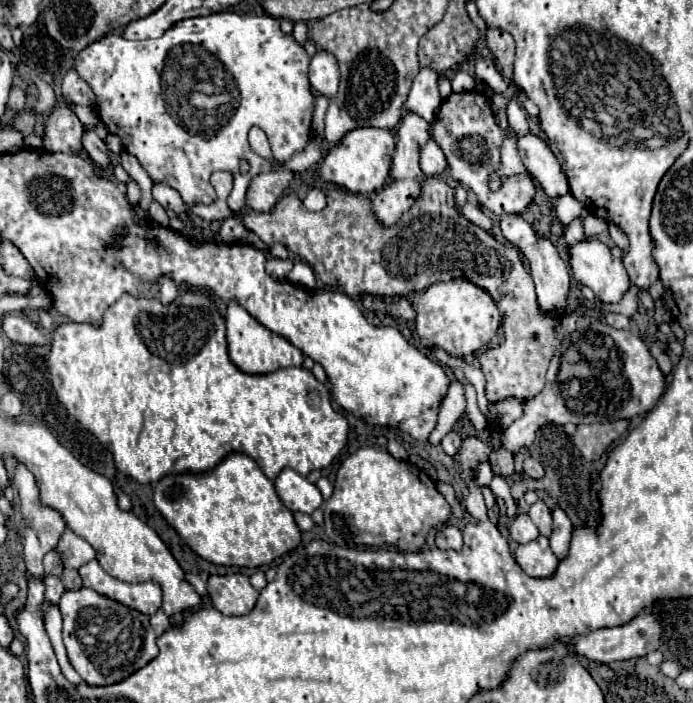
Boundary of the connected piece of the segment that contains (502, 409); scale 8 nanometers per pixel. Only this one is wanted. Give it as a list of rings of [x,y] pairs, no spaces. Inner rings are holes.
[[[508,398],[508,400],[496,402],[496,404],[494,404],[494,410],[500,412],[500,414],[504,414],[504,418],[502,418],[502,422],[500,422],[498,426],[508,426],[508,424],[512,424],[516,418],[520,418],[520,416],[522,416],[522,406],[524,406],[524,402],[520,402],[520,400],[516,400],[516,398]]]

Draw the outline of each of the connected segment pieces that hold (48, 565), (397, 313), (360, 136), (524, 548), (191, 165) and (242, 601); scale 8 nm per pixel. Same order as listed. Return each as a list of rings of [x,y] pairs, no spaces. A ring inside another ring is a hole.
[[[50,550],[46,556],[44,556],[44,570],[46,574],[52,574],[52,576],[62,576],[62,560],[60,560],[60,554],[56,550]]]
[[[366,296],[364,298],[364,306],[368,310],[374,310],[374,312],[384,312],[384,314],[390,314],[394,316],[396,320],[412,320],[416,316],[416,312],[412,310],[410,302],[406,298],[378,298],[378,296]]]
[[[356,128],[356,130],[350,130],[344,136],[344,140],[326,154],[318,174],[322,180],[344,186],[350,192],[370,194],[384,186],[392,166],[392,154],[394,154],[394,136],[390,130]]]
[[[538,536],[536,540],[516,548],[516,562],[532,578],[550,578],[556,572],[558,558],[548,546],[548,538]]]
[[[236,12],[180,20],[156,40],[126,40],[120,34],[108,34],[80,50],[74,58],[76,72],[96,94],[100,120],[110,134],[122,140],[126,152],[138,158],[140,166],[154,182],[172,186],[186,204],[212,204],[216,192],[210,186],[210,174],[214,170],[226,170],[234,176],[234,188],[228,196],[232,212],[240,212],[246,206],[250,180],[272,170],[272,162],[260,158],[250,148],[248,132],[252,126],[266,132],[272,156],[278,164],[284,164],[308,146],[316,104],[316,96],[308,82],[308,64],[310,56],[304,46],[298,44],[292,34],[280,30],[278,18]],[[242,158],[250,162],[246,174],[238,170]]]
[[[244,574],[210,576],[208,594],[212,606],[226,616],[244,616],[258,600],[258,590],[250,586],[248,576]]]

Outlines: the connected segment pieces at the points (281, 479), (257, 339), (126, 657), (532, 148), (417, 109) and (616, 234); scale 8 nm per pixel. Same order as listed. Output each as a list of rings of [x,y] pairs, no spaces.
[[[284,468],[278,474],[278,478],[274,480],[274,486],[276,486],[276,492],[282,498],[282,502],[292,512],[312,514],[324,502],[320,490],[290,468]]]
[[[236,302],[228,304],[226,312],[226,340],[228,340],[228,356],[236,368],[240,368],[246,374],[270,374],[278,368],[288,366],[302,366],[304,354],[292,346],[286,338],[270,332],[264,328],[258,320],[254,320],[242,306]]]
[[[90,588],[64,592],[58,604],[64,618],[64,646],[72,668],[90,686],[110,686],[132,676],[158,656],[148,616],[96,594]]]
[[[534,134],[516,138],[516,140],[518,140],[518,152],[522,158],[522,164],[532,174],[532,178],[540,182],[546,196],[560,198],[560,196],[570,194],[566,174],[558,158],[548,148],[548,144]]]
[[[422,68],[418,76],[414,78],[414,84],[410,88],[408,100],[404,104],[406,112],[414,112],[422,116],[426,122],[434,122],[436,110],[440,108],[440,96],[438,96],[438,76],[430,68]]]
[[[610,224],[610,226],[608,226],[608,232],[610,232],[614,244],[616,244],[618,248],[622,248],[622,252],[628,252],[628,238],[626,238],[626,234],[624,234],[616,224]]]

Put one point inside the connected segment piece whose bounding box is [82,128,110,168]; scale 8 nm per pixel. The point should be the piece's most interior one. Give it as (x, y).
(93, 145)

